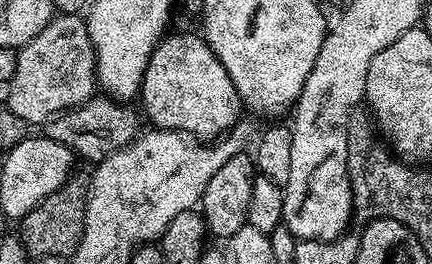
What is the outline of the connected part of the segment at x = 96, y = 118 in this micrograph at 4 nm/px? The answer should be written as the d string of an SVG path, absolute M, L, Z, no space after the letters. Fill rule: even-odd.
M96 94L85 104L79 104L77 108L70 108L48 121L46 134L54 142L62 142L62 146L72 149L79 159L81 156L84 160L99 162L105 160L110 154L127 147L141 131L141 117L138 112L138 117L136 117L135 110L128 107L132 106L115 98L109 98L107 95Z

